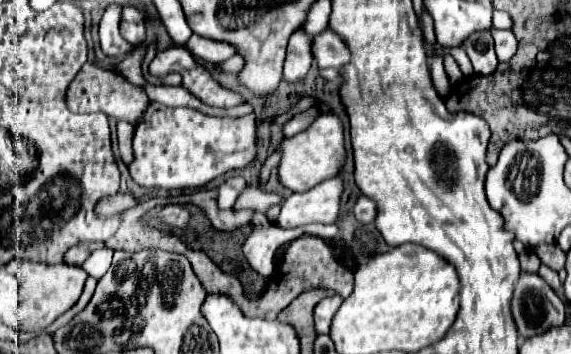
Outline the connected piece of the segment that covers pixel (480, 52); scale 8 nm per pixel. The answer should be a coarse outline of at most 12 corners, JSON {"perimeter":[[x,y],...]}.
{"perimeter":[[491,30],[473,32],[465,52],[475,74],[489,76],[497,68]]}

